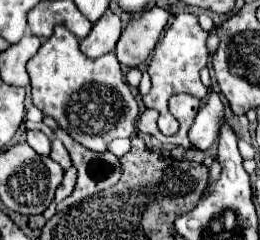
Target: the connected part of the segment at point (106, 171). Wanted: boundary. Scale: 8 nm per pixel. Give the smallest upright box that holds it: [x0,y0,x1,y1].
[43,116,121,206]

